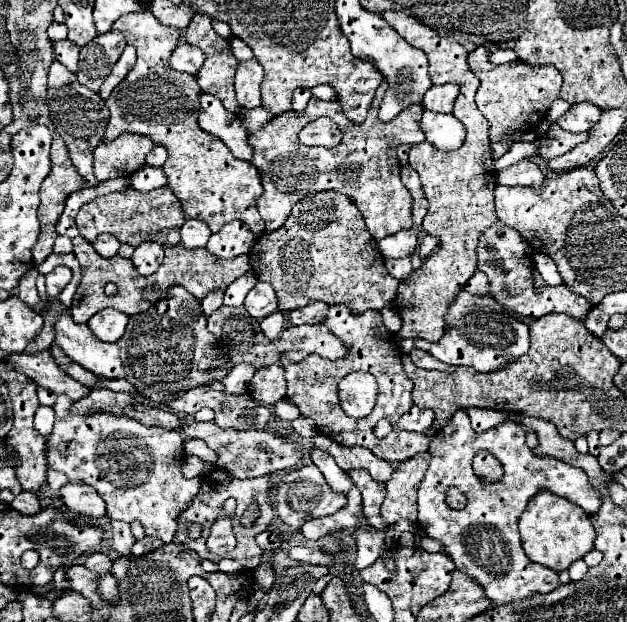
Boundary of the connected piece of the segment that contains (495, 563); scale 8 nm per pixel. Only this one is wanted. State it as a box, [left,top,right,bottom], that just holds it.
[418,410,600,606]

